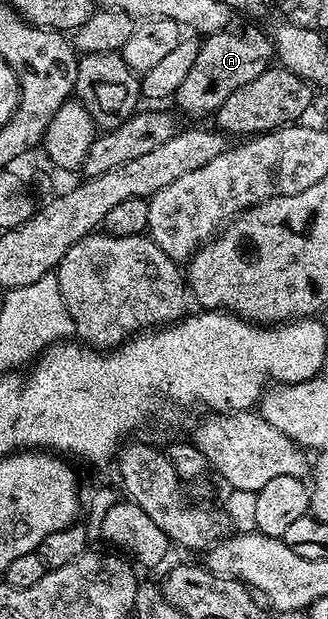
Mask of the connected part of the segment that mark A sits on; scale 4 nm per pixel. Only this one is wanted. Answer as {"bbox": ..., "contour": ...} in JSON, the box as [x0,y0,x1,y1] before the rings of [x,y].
{"bbox":[174,28,274,115],"contour":[[[229,28],[220,30],[217,34],[209,34],[200,42],[198,56],[194,56],[194,64],[190,72],[186,72],[186,80],[182,80],[174,96],[177,106],[175,109],[181,115],[215,115],[216,109],[222,104],[222,100],[226,100],[226,96],[230,96],[230,92],[238,92],[242,84],[250,84],[254,76],[262,76],[262,72],[269,69],[273,62],[274,47],[267,33]]]}

